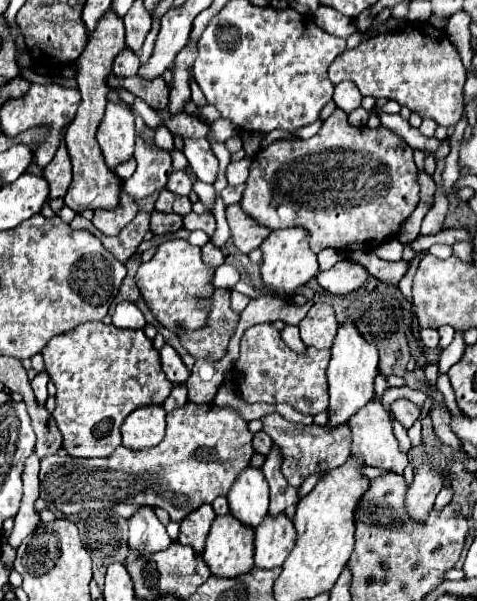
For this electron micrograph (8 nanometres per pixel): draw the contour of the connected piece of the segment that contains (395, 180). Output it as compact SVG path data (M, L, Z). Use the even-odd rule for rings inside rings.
M337 108L313 138L297 142L279 140L255 154L239 206L257 224L269 230L289 226L307 228L311 234L309 244L315 254L325 248L335 248L339 252L369 250L381 244L385 238L391 238L391 234L397 234L403 222L417 208L419 184L415 182L415 174L417 168L413 162L413 150L403 138L399 138L385 126L351 126L347 122L347 114Z

